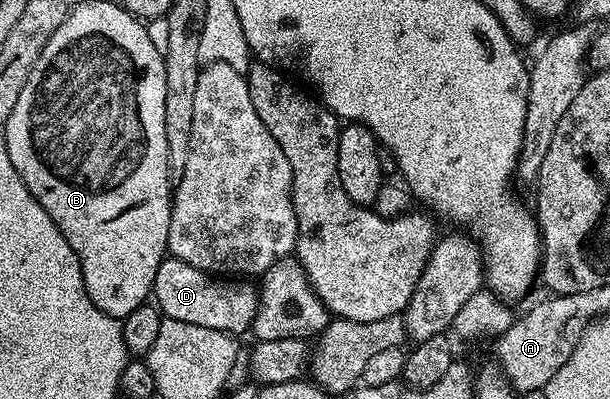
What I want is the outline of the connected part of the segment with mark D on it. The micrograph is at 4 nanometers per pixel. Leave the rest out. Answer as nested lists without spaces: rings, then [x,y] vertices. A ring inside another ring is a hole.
[[[167,257],[157,269],[153,299],[160,312],[168,319],[223,330],[239,337],[242,331],[251,331],[251,323],[255,320],[259,304],[259,292],[254,282],[232,281],[227,277],[209,275],[201,269],[193,269],[193,265],[185,261]]]

